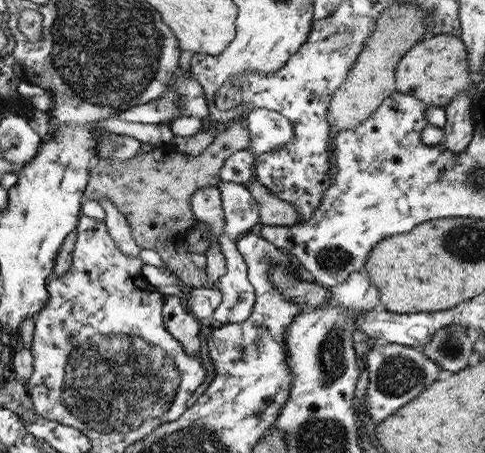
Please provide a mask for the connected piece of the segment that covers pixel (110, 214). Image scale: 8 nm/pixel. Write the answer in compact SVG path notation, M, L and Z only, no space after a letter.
M99 197L96 200L100 202L102 209L104 209L107 230L110 232L111 238L115 240L116 247L119 247L119 250L126 255L139 257L138 254L141 252L141 247L132 237L131 225L128 223L127 217L118 211L111 199Z

